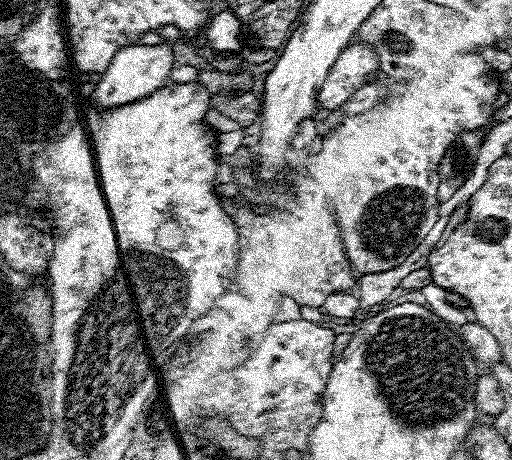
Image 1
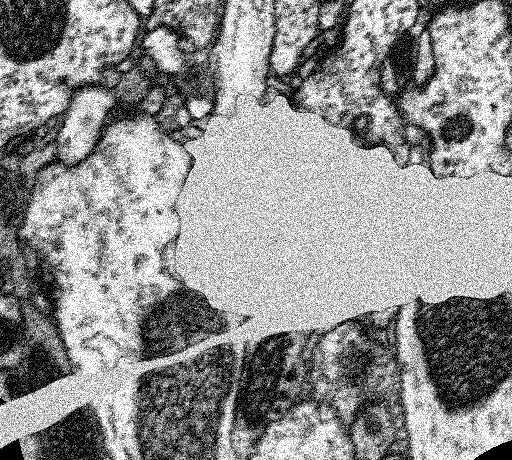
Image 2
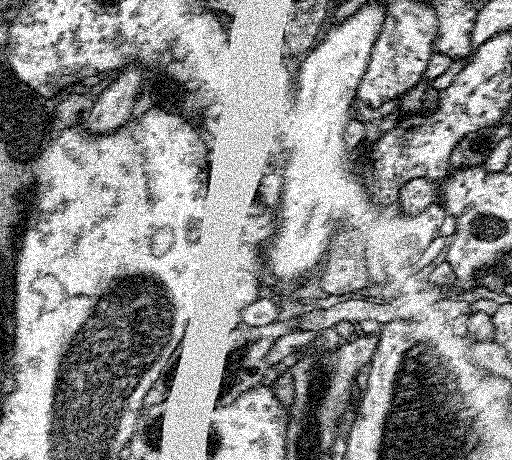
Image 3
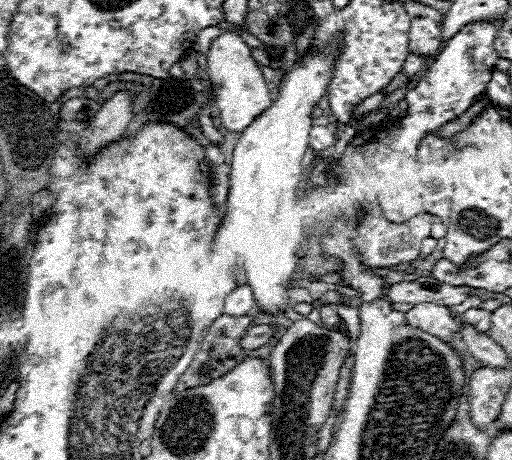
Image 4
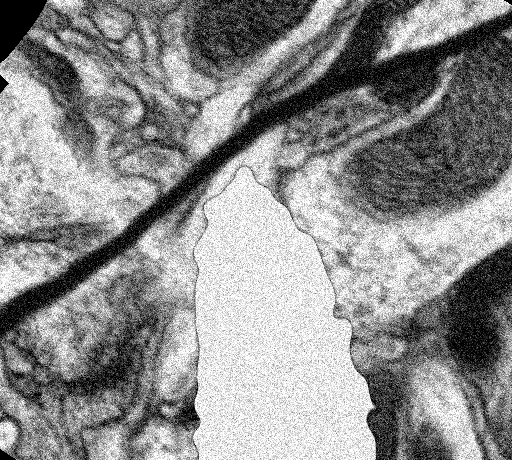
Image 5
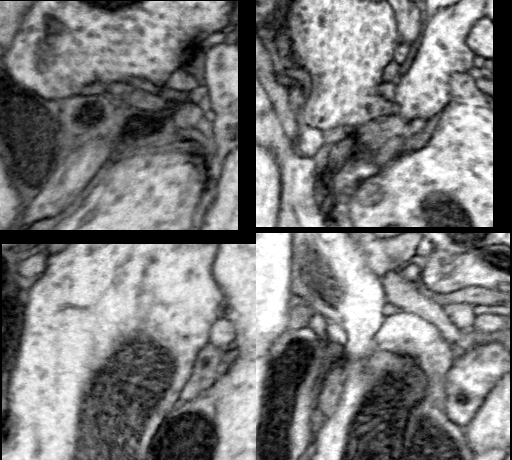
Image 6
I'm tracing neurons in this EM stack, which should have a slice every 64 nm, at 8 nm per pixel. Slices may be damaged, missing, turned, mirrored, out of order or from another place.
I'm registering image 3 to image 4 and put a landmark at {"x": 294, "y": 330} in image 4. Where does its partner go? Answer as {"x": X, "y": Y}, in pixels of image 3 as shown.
{"x": 311, "y": 345}

